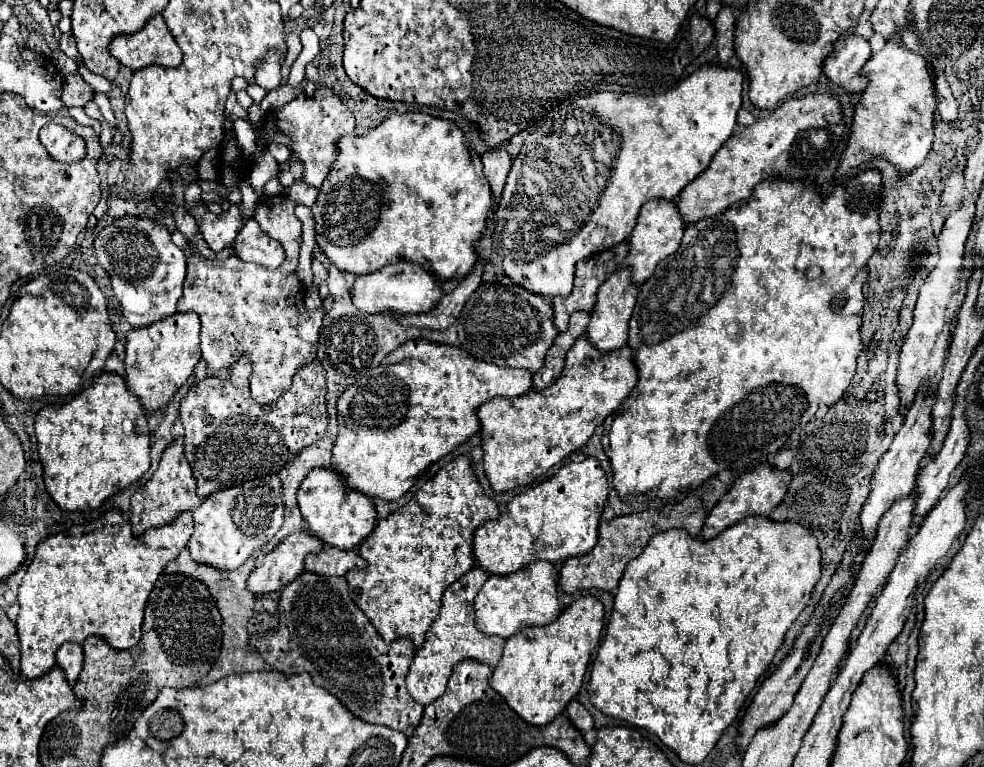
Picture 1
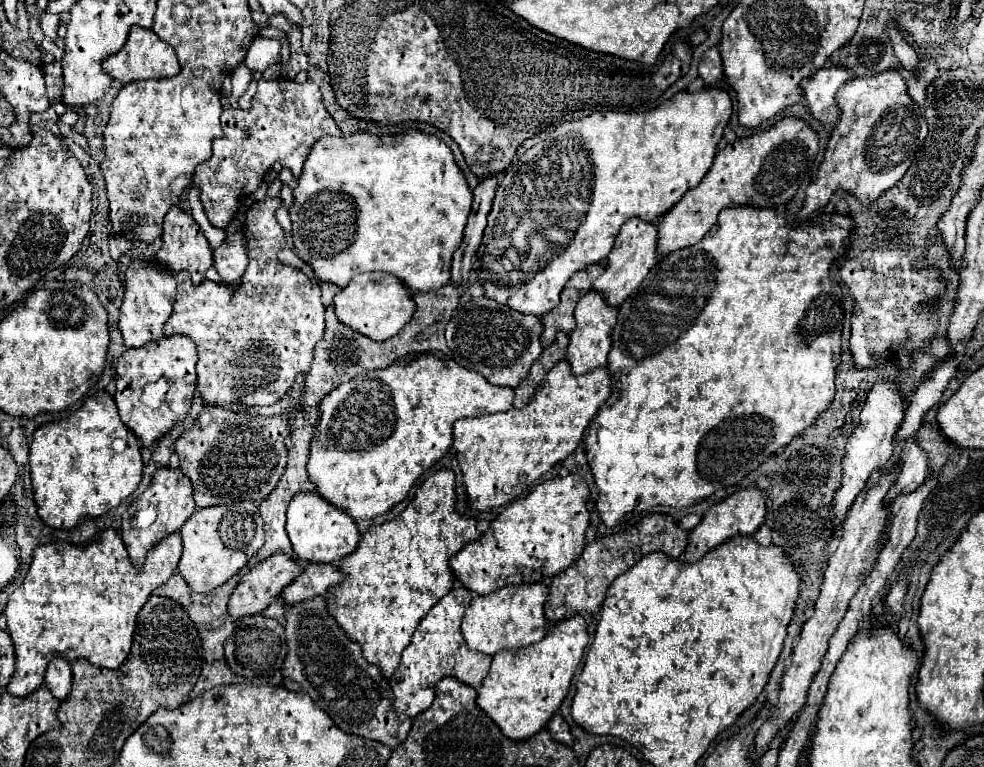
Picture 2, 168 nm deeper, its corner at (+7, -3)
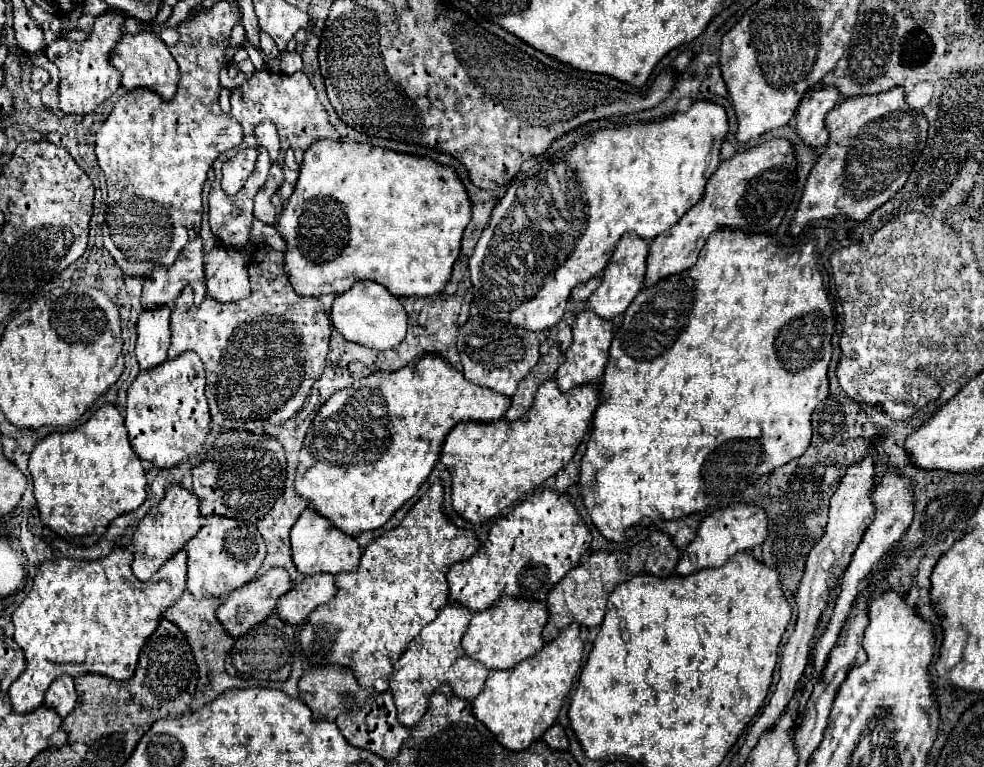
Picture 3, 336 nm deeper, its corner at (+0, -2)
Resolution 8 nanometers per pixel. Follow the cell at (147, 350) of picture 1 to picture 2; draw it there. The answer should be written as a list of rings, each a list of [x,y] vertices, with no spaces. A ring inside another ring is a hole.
[[[185,335],[163,337],[139,349],[127,349],[117,363],[115,405],[121,421],[133,431],[141,445],[149,447],[163,439],[167,431],[183,421],[191,411],[197,387],[197,349],[193,339]]]

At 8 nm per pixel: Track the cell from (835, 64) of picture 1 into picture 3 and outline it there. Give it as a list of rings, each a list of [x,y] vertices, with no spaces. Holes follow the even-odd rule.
[[[820,86],[810,88],[798,108],[796,116],[796,132],[804,138],[806,144],[820,148],[828,142],[828,130],[826,130],[826,114],[838,104],[840,90],[836,86]]]

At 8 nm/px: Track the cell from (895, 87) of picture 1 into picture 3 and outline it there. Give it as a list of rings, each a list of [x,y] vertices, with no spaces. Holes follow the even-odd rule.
[[[900,86],[866,96],[852,96],[836,104],[826,118],[830,132],[828,150],[812,168],[800,206],[790,224],[792,236],[816,218],[846,214],[852,220],[866,220],[878,206],[888,202],[908,180],[912,166],[920,158],[928,134],[928,120],[912,110]]]

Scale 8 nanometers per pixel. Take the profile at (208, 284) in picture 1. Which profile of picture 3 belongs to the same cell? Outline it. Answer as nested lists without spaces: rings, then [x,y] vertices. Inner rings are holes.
[[[268,244],[258,246],[250,260],[250,284],[252,294],[246,300],[222,304],[206,296],[200,306],[190,304],[192,288],[184,288],[170,316],[172,344],[168,358],[176,358],[186,350],[200,354],[206,368],[206,398],[212,422],[234,430],[252,430],[252,422],[284,422],[296,414],[308,398],[310,386],[322,376],[330,346],[330,320],[324,304],[320,298],[296,294],[284,270],[284,252],[276,252]]]

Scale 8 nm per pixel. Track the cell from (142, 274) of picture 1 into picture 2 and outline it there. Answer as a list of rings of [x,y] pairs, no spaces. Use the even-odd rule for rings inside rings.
[[[131,261],[129,271],[125,273],[125,297],[121,305],[121,317],[119,317],[119,329],[125,339],[127,349],[143,347],[151,341],[157,341],[163,337],[163,325],[171,315],[173,299],[175,299],[175,279],[169,271],[157,269],[151,261]]]

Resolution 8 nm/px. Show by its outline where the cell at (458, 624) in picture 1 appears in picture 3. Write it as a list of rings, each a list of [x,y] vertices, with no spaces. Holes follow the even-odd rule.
[[[448,602],[438,612],[436,620],[422,628],[422,632],[410,642],[406,652],[394,664],[394,672],[390,676],[390,692],[398,708],[398,720],[404,726],[412,728],[416,722],[420,722],[420,718],[428,710],[428,698],[440,684],[452,684],[452,690],[466,700],[474,700],[482,692],[488,678],[488,668],[482,662],[466,656],[460,646],[462,634],[466,632],[470,618],[472,610],[460,606],[460,602]]]

